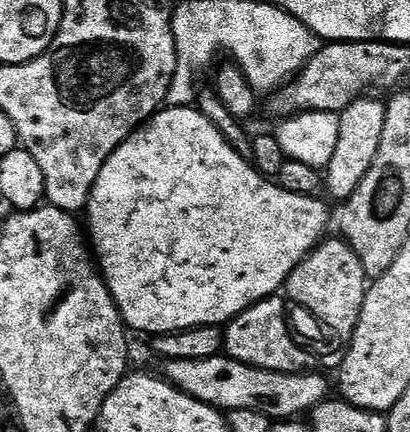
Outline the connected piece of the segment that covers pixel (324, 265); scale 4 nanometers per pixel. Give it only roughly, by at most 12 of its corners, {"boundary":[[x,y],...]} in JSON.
{"boundary":[[345,239],[319,243],[284,291],[332,338],[353,337],[368,276]]}

